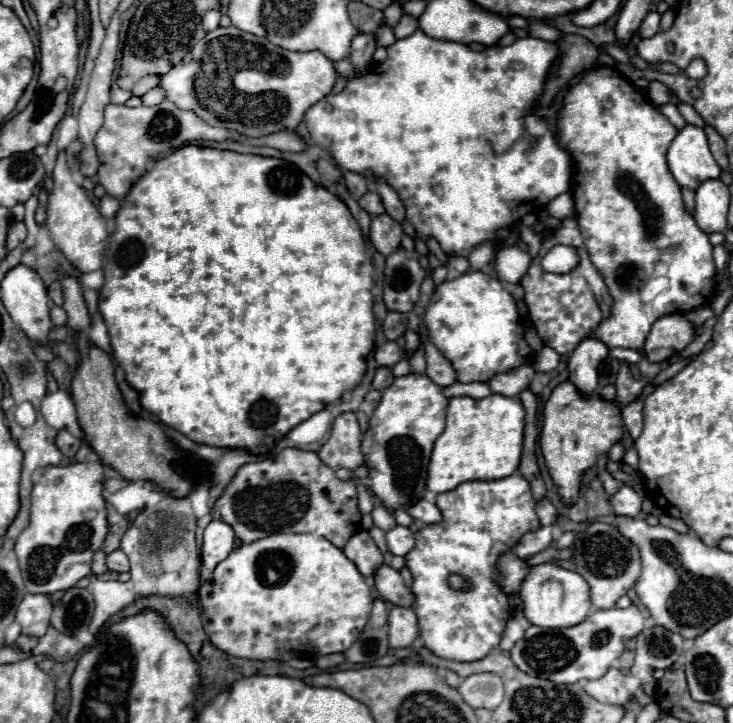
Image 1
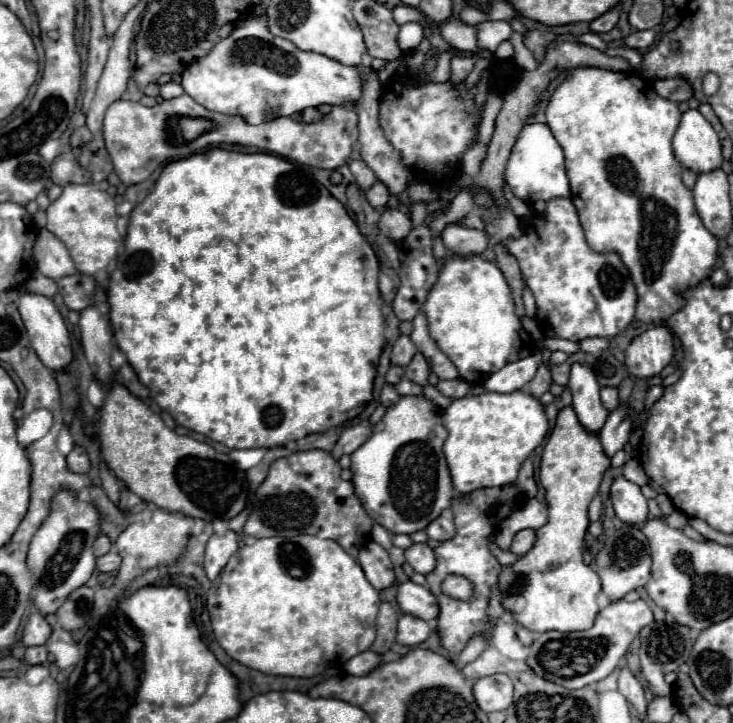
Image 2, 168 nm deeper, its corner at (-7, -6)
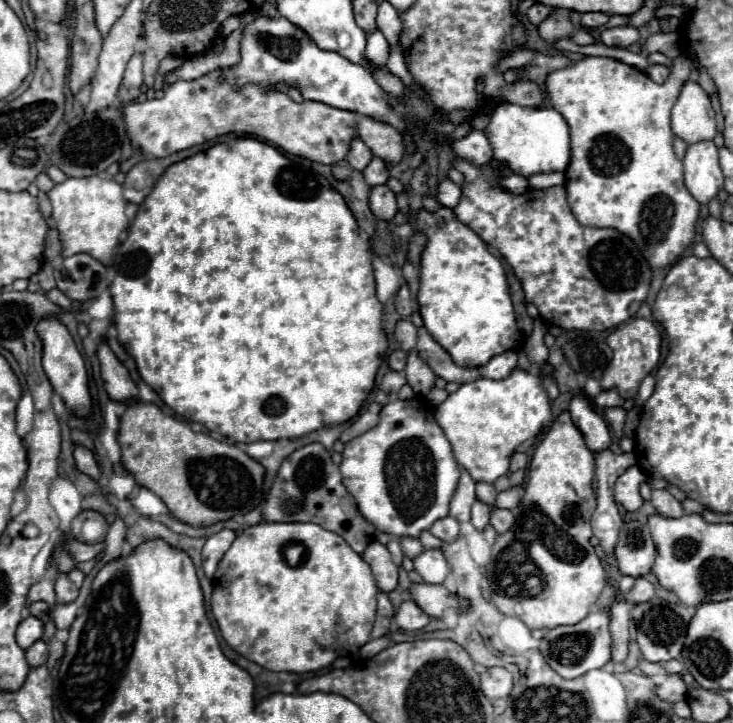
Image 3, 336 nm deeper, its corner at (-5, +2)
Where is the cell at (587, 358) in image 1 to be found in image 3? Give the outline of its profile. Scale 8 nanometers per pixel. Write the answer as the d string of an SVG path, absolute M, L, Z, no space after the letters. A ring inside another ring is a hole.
M573 397L569 413L571 413L573 423L577 425L577 429L583 433L587 447L593 453L609 449L611 439L609 439L607 423L599 413L595 413L591 401L587 401L585 397Z

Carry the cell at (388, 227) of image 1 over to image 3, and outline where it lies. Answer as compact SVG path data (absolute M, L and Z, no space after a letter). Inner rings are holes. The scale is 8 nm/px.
M379 185L379 187L371 187L369 193L369 207L373 211L373 215L377 219L393 219L393 215L397 213L397 201L395 201L395 193L387 187L387 185Z

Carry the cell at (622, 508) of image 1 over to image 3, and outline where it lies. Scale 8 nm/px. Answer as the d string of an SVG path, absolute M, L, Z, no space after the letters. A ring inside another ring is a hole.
M629 467L617 481L615 481L615 501L621 503L627 511L637 511L643 505L639 495L639 485L647 479L641 467Z

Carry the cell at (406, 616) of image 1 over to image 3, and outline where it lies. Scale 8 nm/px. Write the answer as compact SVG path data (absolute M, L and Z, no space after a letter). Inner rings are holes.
M405 601L395 613L395 623L403 631L417 631L429 623L429 615L415 601Z

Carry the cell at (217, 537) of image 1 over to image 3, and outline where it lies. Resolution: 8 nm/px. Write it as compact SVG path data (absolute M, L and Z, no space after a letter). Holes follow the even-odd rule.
M223 529L217 535L207 539L207 543L203 547L203 569L209 579L213 579L217 563L221 561L221 557L225 555L225 551L233 543L233 539L235 539L235 531L231 531L231 529Z

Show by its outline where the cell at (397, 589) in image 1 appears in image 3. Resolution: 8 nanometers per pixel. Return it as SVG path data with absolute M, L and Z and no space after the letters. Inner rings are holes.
M417 583L411 587L411 597L431 617L441 617L443 611L447 609L447 605L457 611L469 609L469 603L465 599L461 599L459 595L449 593L449 597L447 597L447 589L443 585Z

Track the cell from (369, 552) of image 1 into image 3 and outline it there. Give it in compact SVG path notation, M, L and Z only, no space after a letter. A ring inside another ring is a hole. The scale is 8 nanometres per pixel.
M371 541L363 553L363 559L371 565L375 581L383 593L389 593L397 587L397 565L391 561L391 553L379 541Z

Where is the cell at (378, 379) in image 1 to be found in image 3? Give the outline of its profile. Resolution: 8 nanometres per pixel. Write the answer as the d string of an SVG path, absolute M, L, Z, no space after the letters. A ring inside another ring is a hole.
M397 349L397 351L393 351L393 353L389 355L389 367L391 367L393 371L403 371L405 363L407 363L407 353L405 353L405 351Z

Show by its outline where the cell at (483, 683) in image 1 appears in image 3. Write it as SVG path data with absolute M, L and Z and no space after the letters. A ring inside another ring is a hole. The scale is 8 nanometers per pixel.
M489 667L481 673L481 691L489 699L501 699L511 693L513 679L505 667Z

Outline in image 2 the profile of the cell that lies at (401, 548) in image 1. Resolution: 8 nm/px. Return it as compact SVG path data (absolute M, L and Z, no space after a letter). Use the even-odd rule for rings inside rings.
M413 543L409 549L405 549L405 561L421 575L435 569L435 553L427 543Z

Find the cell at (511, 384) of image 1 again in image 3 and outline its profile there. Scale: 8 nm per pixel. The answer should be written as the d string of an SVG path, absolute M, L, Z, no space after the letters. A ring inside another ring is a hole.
M507 351L503 355L493 357L489 363L479 367L479 375L487 379L505 379L517 367L517 353Z

